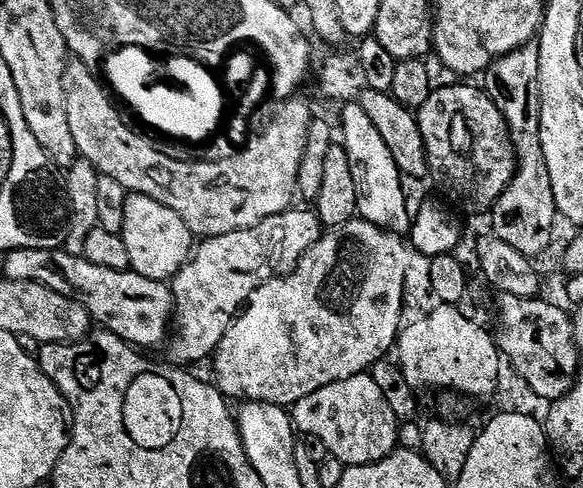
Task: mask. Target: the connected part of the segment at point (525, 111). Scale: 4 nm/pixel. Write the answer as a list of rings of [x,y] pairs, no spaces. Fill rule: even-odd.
[[[534,41],[511,55],[497,59],[484,72],[484,79],[487,79],[484,84],[485,93],[497,103],[499,111],[504,113],[508,139],[516,160],[514,178],[492,208],[492,235],[493,238],[512,245],[516,253],[531,261],[537,260],[537,255],[542,255],[549,249],[550,242],[554,239],[554,219],[559,218],[556,201],[552,197],[552,177],[548,177],[548,165],[544,161],[544,145],[540,145],[539,77],[538,45]],[[497,79],[511,79],[511,83],[497,83]]]

